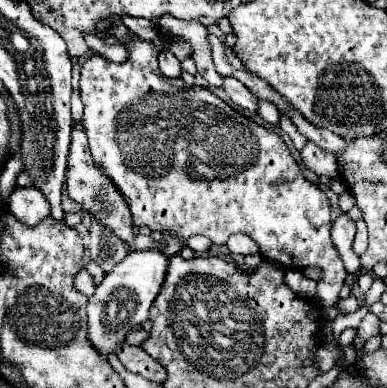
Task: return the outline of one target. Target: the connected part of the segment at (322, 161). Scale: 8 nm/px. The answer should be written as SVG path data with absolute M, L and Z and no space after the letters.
M307 142L307 146L301 150L301 160L303 164L315 172L317 176L329 176L329 178L339 178L337 174L337 160L333 154L321 150L317 144Z

